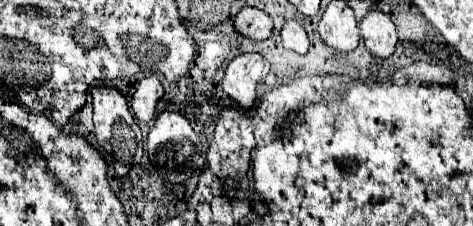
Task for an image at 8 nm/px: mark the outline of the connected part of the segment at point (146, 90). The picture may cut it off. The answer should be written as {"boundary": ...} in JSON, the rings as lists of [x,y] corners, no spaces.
{"boundary":[[[157,75],[143,77],[133,93],[133,99],[131,99],[131,109],[133,109],[135,117],[145,123],[151,121],[155,115],[159,97],[163,97],[163,85],[161,85],[159,77]]]}

